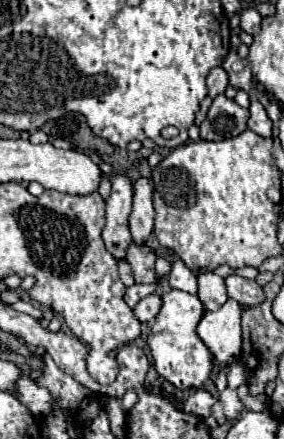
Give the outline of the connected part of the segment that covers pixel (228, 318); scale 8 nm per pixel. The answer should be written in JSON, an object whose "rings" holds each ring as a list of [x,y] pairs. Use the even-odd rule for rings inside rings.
{"rings":[[[235,299],[217,311],[207,311],[197,329],[203,343],[219,363],[233,363],[241,355],[241,305]]]}

